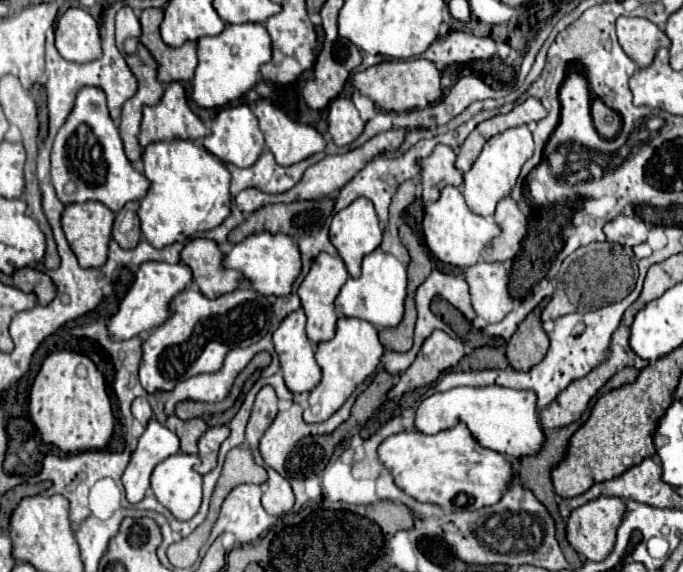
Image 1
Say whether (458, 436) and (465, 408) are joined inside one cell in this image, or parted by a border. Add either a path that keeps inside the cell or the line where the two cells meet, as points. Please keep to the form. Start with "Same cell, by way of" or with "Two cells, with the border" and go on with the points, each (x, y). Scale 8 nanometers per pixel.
Two cells, with the border (419, 431), (426, 434), (440, 433), (447, 429), (453, 429), (453, 427), (463, 422), (467, 429), (471, 431), (471, 435), (483, 447), (495, 451)

